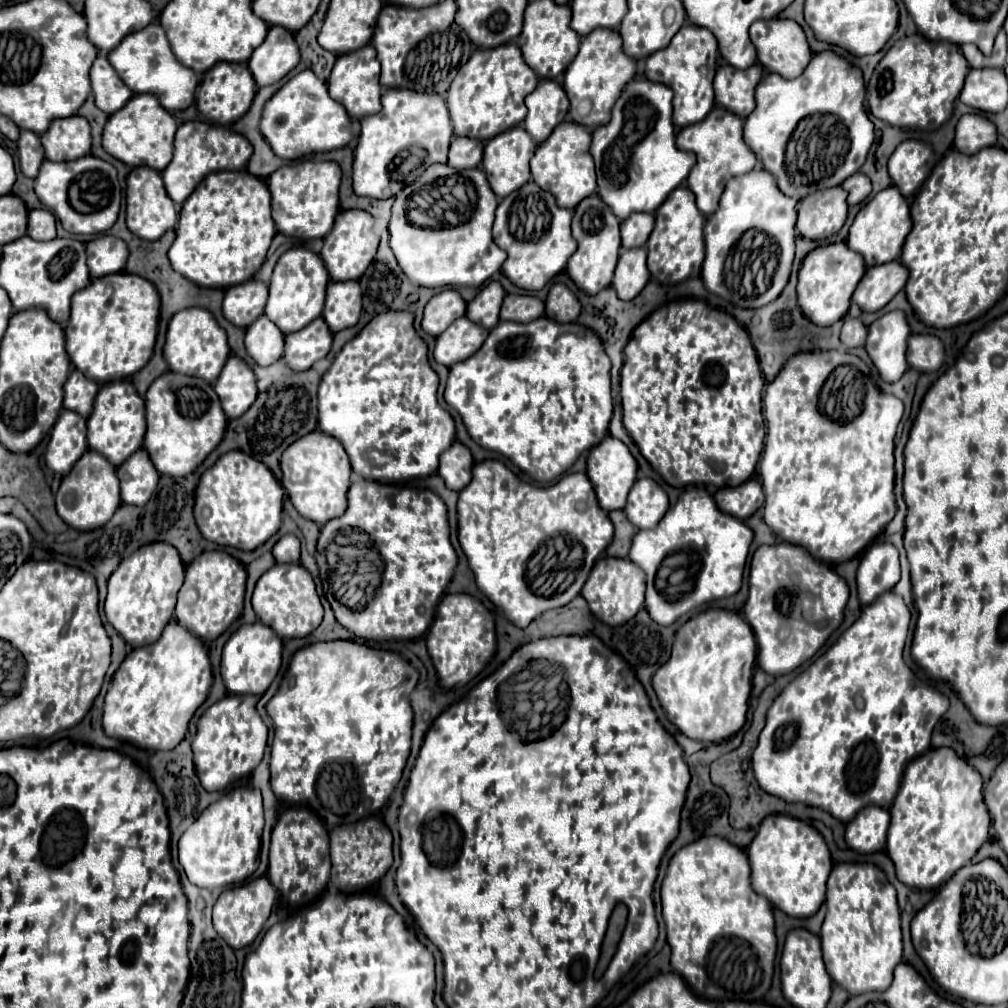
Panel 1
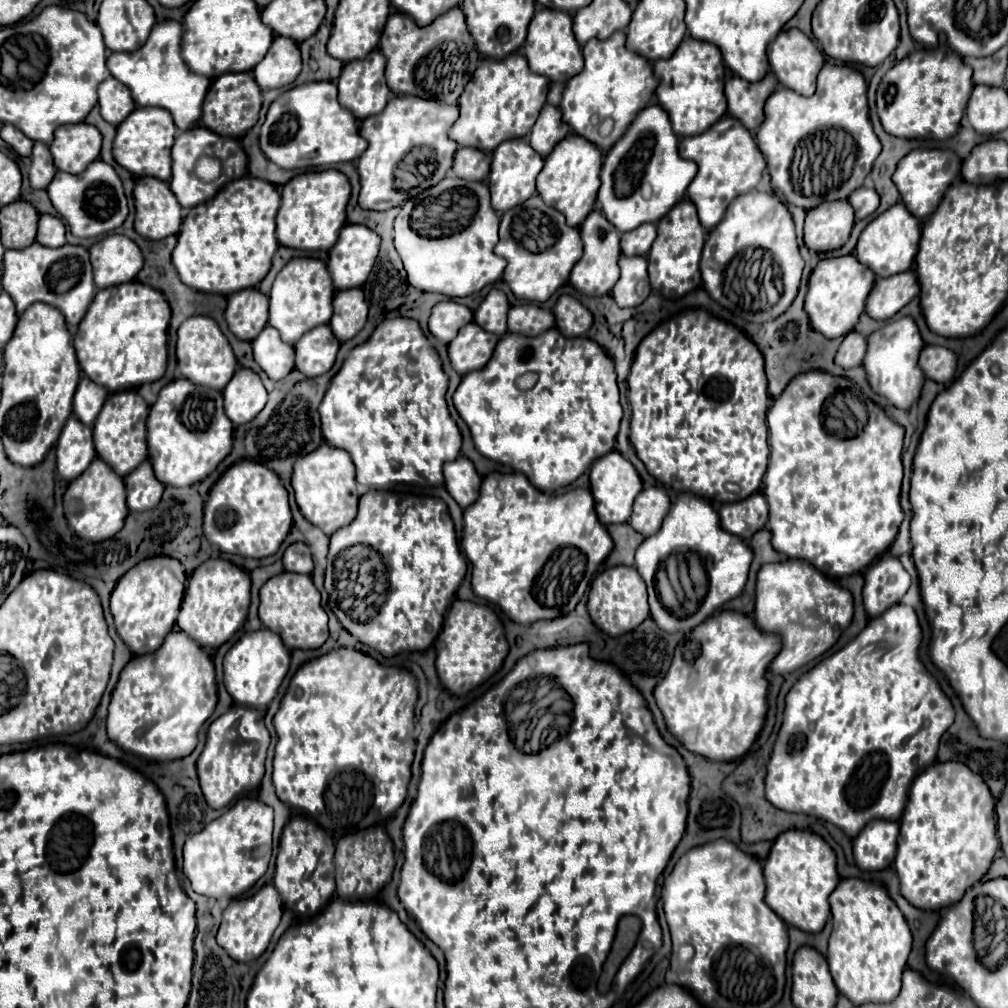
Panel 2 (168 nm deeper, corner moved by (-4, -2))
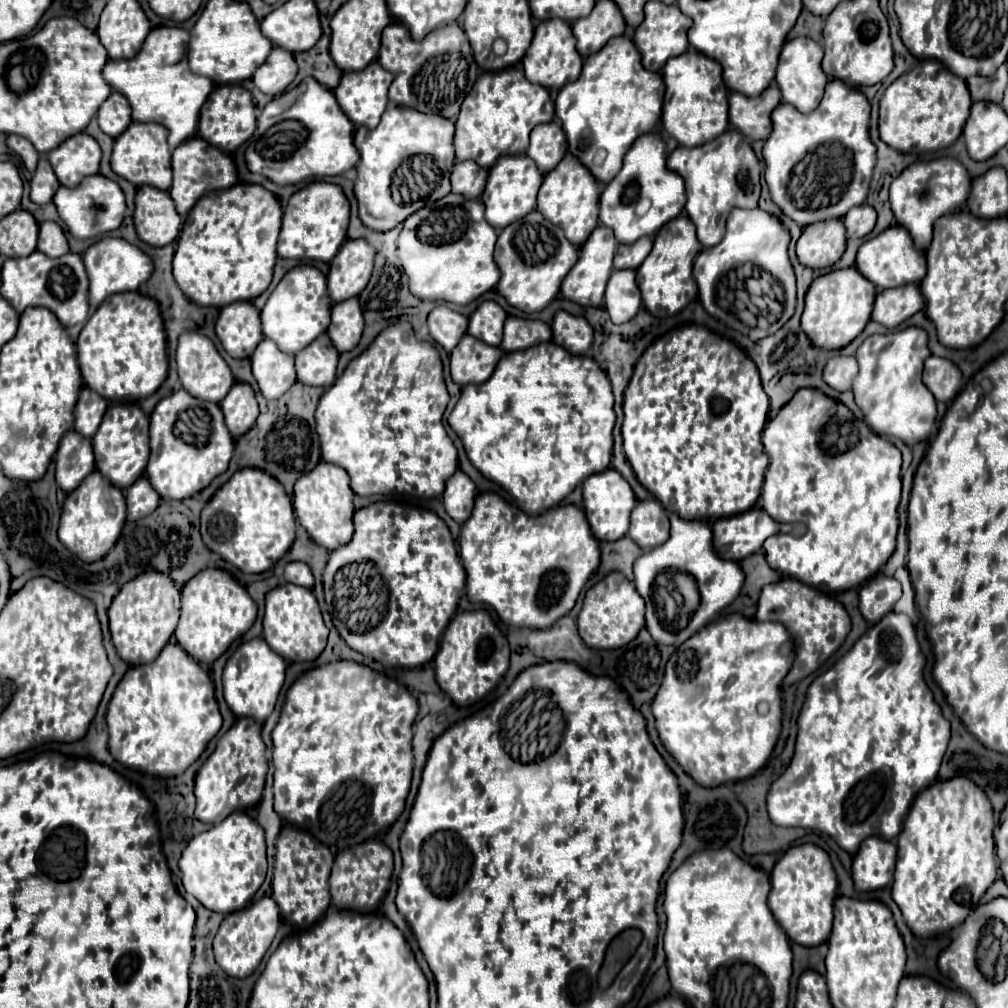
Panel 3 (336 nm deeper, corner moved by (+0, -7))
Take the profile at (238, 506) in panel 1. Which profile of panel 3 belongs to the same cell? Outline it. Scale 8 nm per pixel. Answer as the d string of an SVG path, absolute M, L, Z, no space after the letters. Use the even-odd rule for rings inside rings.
M256 468L236 472L204 506L200 534L204 544L234 564L244 574L260 574L270 570L292 546L296 538L296 520L292 498L284 486Z

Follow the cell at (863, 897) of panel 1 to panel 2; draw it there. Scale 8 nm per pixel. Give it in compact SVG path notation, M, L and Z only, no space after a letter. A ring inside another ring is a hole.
M858 877L840 879L830 895L832 935L828 941L828 965L834 983L856 1007L864 1003L888 1003L900 991L900 975L906 969L912 935L910 927L890 899L884 885Z

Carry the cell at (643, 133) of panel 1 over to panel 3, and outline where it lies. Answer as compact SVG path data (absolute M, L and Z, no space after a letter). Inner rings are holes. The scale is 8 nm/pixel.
M644 134L626 152L622 170L600 196L600 224L608 226L620 244L632 244L642 236L656 236L668 220L680 216L684 200L684 180L680 180L676 172L668 172L662 138L658 134ZM642 194L652 200L652 206L646 216L636 216L634 206Z

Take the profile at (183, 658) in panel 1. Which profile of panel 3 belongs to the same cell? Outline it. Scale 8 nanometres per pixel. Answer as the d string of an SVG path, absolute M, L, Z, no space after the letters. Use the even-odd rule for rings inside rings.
M170 642L154 662L144 666L132 666L124 674L108 704L106 724L110 732L108 748L116 760L146 774L170 778L184 774L184 770L200 758L208 742L218 734L222 726L222 716L214 698L214 684L210 680L210 674L178 644Z

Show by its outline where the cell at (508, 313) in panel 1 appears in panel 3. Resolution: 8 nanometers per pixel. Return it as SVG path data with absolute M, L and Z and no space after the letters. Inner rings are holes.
M506 318L504 322L504 352L516 352L530 348L534 344L542 344L552 340L552 328L540 320L522 320L522 318Z

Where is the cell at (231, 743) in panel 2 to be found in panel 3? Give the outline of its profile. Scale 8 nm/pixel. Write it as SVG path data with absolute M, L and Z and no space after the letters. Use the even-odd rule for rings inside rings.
M240 718L236 724L218 740L214 754L204 762L196 774L196 818L204 824L218 824L236 810L256 806L262 798L268 762L266 746L260 738L260 728L252 718Z

